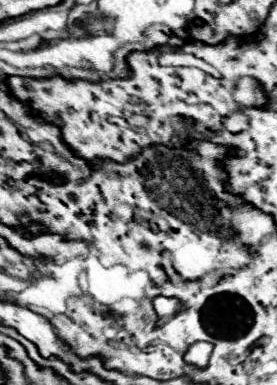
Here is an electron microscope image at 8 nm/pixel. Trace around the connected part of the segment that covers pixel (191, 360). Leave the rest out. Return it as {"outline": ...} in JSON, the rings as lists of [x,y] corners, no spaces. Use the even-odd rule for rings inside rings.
{"outline":[[[196,342],[190,346],[190,350],[186,352],[184,360],[188,364],[196,364],[198,368],[204,368],[208,364],[208,358],[210,358],[210,352],[212,352],[212,344],[208,342]]]}

